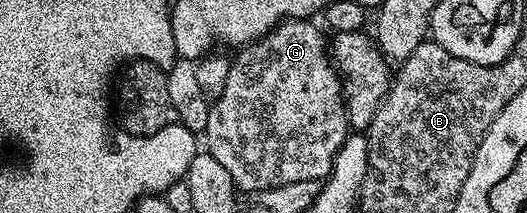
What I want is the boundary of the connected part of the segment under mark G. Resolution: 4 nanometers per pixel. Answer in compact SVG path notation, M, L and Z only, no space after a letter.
M290 18L282 21L269 34L262 35L258 41L250 42L247 46L237 49L235 51L236 58L234 54L231 59L232 67L230 68L230 76L226 76L226 88L222 88L220 97L210 105L210 116L203 137L208 138L207 153L212 154L214 160L218 160L218 164L222 164L222 168L226 168L226 172L230 172L237 191L244 193L245 190L246 193L256 196L259 195L261 190L278 188L282 184L294 184L298 180L327 179L332 172L336 153L340 151L342 144L348 139L350 127L346 116L346 108L344 107L342 79L330 57L330 50L326 45L325 31L323 29L320 31L314 23L315 21L303 18Z

